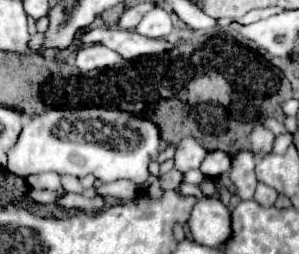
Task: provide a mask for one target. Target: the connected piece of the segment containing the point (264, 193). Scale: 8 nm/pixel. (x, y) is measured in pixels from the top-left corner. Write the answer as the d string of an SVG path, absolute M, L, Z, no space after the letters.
M258 183L256 193L254 193L254 201L256 203L260 203L262 207L272 207L274 201L276 201L276 197L278 197L278 193L272 187L268 187L264 183Z

